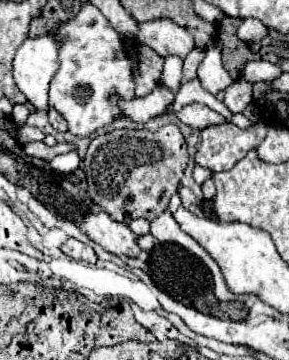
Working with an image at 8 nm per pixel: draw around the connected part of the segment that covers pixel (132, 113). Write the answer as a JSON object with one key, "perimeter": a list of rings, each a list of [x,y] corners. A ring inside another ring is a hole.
{"perimeter":[[[159,85],[147,97],[141,97],[141,99],[135,97],[131,101],[119,101],[119,107],[123,109],[123,115],[127,115],[129,119],[133,119],[137,123],[147,123],[149,119],[163,115],[173,101],[175,101],[175,93],[169,87]]]}

